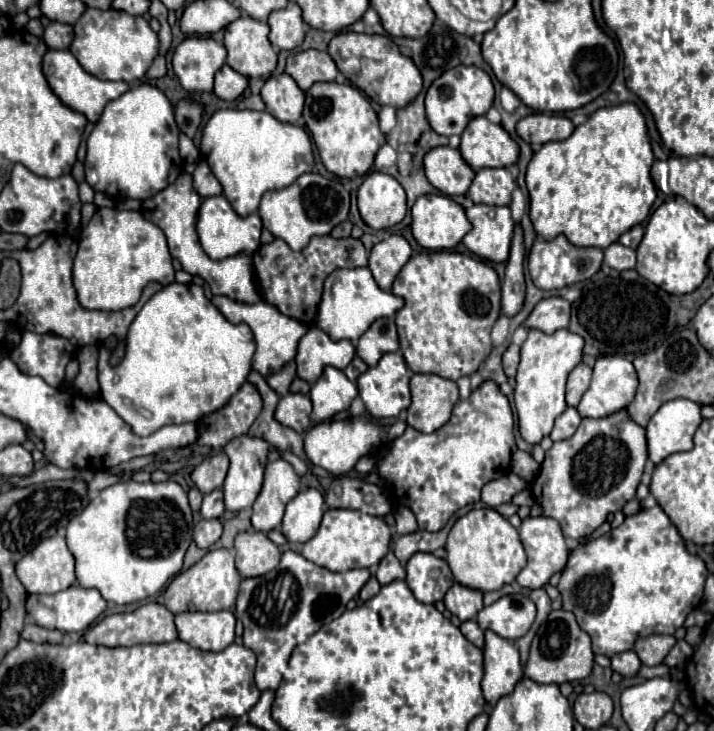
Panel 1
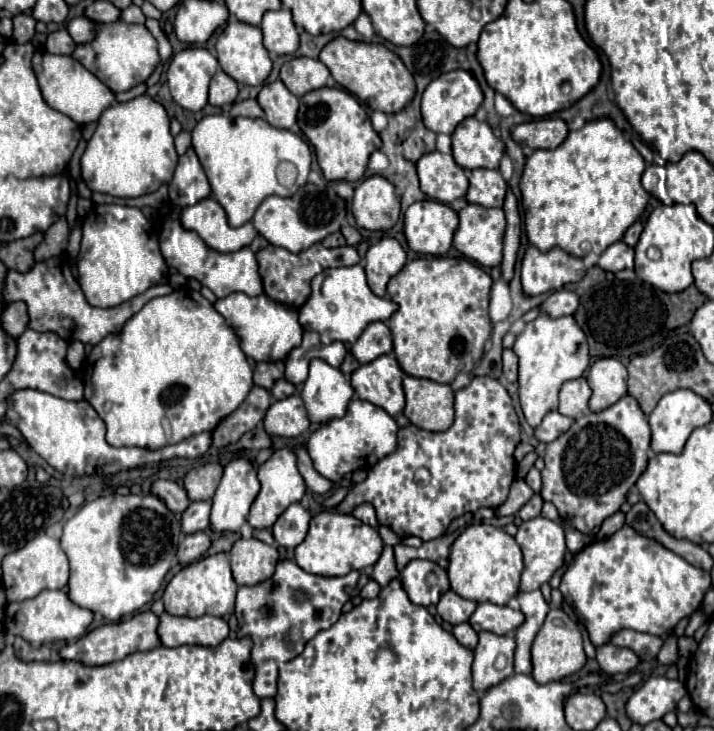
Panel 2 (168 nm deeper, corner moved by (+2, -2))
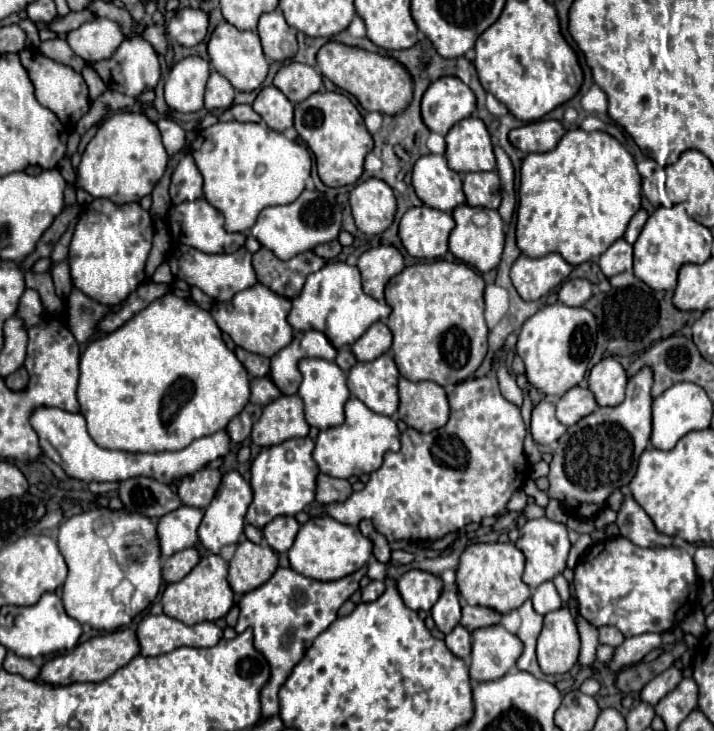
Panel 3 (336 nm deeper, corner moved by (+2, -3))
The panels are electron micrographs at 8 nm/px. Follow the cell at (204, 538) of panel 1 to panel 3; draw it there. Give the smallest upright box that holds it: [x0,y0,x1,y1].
[161,548,199,584]

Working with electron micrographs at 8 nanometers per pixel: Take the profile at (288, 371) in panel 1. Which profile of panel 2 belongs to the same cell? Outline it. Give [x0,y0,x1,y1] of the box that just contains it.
[253,363,285,391]

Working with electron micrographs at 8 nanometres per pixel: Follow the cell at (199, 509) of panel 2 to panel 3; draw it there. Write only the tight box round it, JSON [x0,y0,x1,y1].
[157,506,203,558]

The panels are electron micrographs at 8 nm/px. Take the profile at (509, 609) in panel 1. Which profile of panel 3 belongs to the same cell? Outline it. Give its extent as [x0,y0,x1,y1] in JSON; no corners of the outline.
[461,604,501,632]

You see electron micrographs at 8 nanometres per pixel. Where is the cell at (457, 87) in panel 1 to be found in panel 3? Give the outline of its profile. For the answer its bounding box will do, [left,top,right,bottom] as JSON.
[421,76,475,136]

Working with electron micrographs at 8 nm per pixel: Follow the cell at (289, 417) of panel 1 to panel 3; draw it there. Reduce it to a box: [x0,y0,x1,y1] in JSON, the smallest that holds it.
[251,396,309,448]

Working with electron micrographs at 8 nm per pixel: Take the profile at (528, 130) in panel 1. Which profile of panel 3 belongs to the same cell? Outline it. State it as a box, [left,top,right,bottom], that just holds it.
[509,120,565,152]

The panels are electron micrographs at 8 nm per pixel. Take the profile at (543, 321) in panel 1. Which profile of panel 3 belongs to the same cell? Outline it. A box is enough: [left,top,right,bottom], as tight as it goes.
[559,278,593,306]

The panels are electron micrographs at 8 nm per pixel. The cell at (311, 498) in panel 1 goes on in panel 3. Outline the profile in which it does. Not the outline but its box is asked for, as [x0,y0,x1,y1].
[263,516,299,552]

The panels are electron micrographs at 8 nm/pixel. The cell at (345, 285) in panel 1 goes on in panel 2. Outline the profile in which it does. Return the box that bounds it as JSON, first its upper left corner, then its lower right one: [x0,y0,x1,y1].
[299,265,397,345]

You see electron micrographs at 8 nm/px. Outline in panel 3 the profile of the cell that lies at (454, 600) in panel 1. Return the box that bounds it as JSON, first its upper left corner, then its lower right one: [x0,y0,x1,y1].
[431,592,461,634]

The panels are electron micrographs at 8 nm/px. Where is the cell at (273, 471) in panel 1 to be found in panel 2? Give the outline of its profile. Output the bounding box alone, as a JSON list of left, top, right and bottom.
[249,447,305,529]

